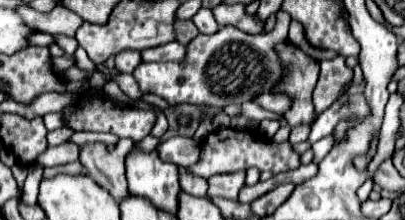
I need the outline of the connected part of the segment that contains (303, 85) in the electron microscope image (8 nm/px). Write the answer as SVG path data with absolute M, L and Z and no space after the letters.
M290 41L278 43L278 49L274 51L278 53L282 67L286 69L286 77L282 77L282 85L278 85L278 89L272 89L272 93L284 93L292 101L292 107L284 113L284 119L290 127L312 123L312 93L320 75L320 63Z

